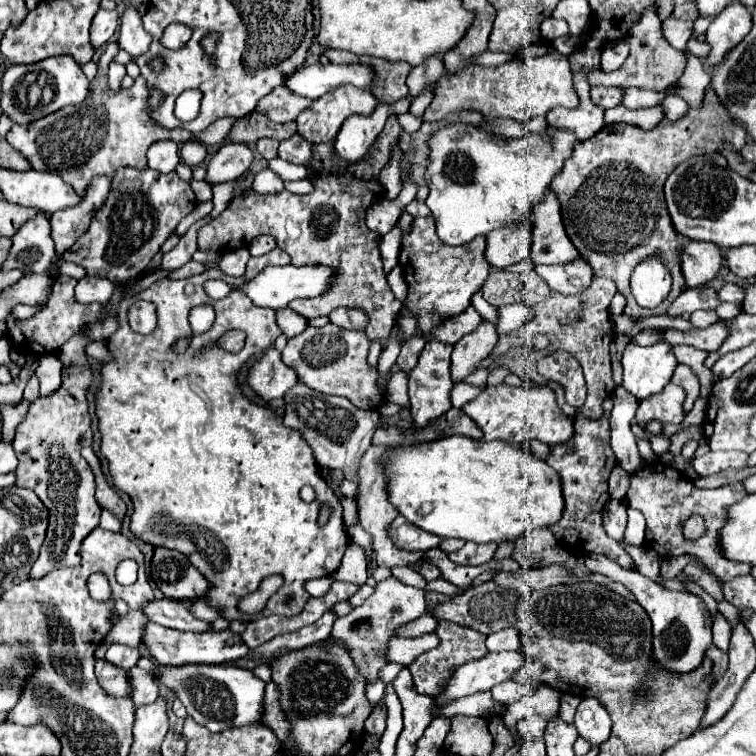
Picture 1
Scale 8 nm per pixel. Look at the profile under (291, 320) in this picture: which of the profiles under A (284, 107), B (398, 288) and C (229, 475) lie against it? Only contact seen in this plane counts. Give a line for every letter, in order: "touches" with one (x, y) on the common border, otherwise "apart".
A: apart
B: apart
C: touches (277, 322)

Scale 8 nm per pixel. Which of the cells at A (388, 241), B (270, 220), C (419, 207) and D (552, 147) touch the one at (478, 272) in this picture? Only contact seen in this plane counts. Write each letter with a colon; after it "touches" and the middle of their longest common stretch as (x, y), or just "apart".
A: touches (399, 248)
B: touches (399, 312)
C: touches (422, 216)
D: touches (449, 244)

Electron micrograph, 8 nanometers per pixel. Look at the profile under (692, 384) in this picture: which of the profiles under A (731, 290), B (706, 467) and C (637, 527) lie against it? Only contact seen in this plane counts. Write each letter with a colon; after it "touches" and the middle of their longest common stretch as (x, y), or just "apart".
A: apart
B: apart
C: apart

